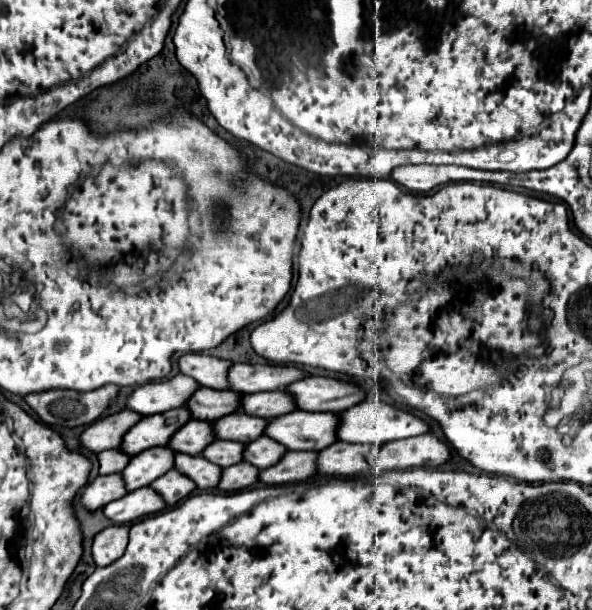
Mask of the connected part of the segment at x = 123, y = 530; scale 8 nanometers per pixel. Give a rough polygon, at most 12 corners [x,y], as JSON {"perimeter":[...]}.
{"perimeter":[[108,526],[94,536],[96,566],[116,562],[130,526]]}

